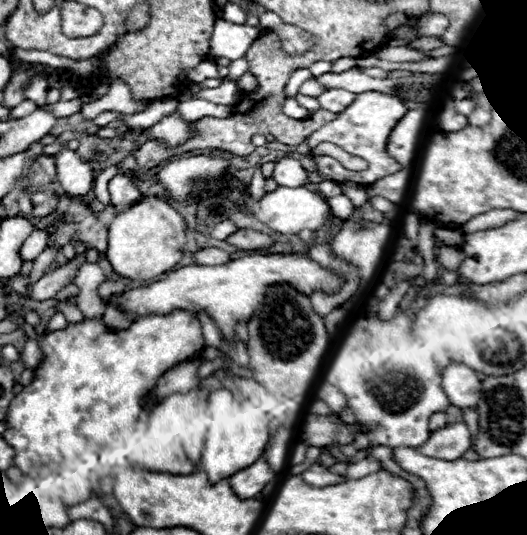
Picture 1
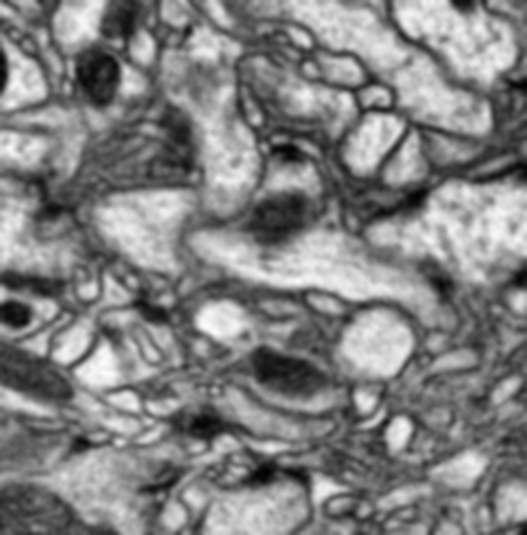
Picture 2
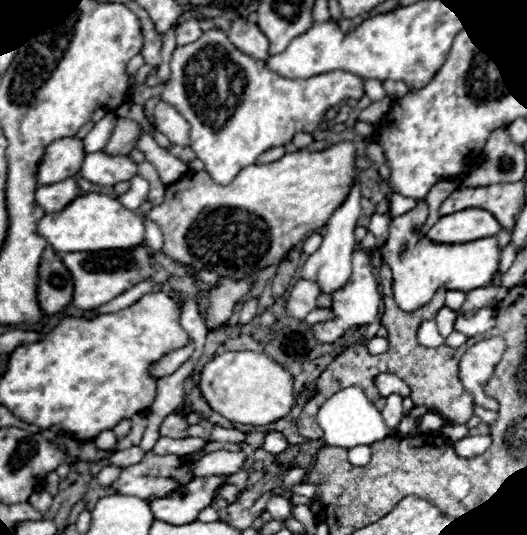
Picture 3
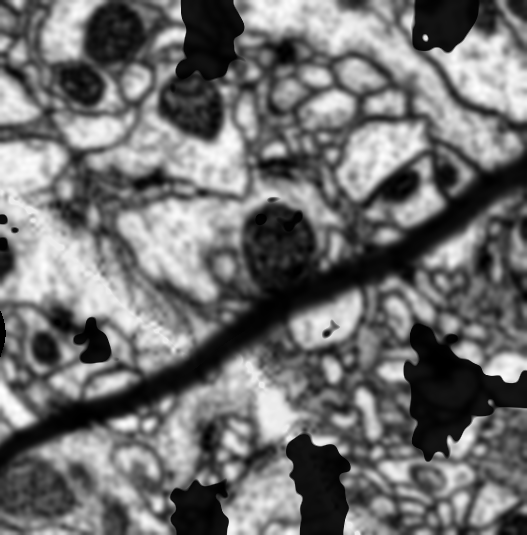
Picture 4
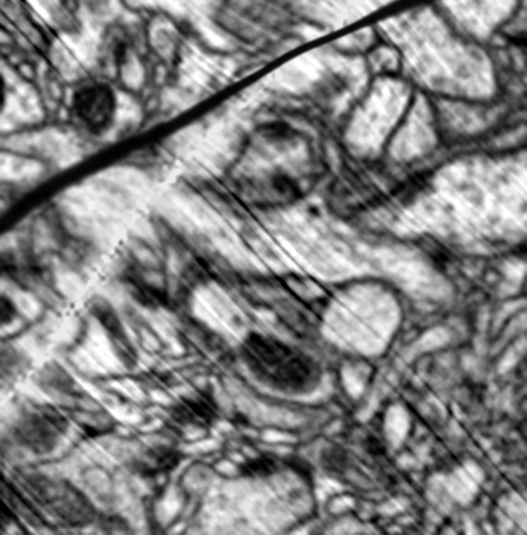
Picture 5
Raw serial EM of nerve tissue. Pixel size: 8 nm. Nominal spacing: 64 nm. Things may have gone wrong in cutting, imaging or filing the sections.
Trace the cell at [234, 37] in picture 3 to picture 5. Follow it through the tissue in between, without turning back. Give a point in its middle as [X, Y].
[132, 72]

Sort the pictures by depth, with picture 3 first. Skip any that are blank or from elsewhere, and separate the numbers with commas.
3, 4, 1, 2, 5

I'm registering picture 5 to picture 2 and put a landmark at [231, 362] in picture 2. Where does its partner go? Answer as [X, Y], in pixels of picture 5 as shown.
[227, 349]

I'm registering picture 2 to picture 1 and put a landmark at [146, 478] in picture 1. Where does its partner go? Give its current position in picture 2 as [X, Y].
[462, 136]

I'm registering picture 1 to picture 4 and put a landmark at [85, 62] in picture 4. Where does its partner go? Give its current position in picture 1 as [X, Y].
[514, 378]

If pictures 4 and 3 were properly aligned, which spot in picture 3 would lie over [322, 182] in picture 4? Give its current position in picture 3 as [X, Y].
[153, 219]

